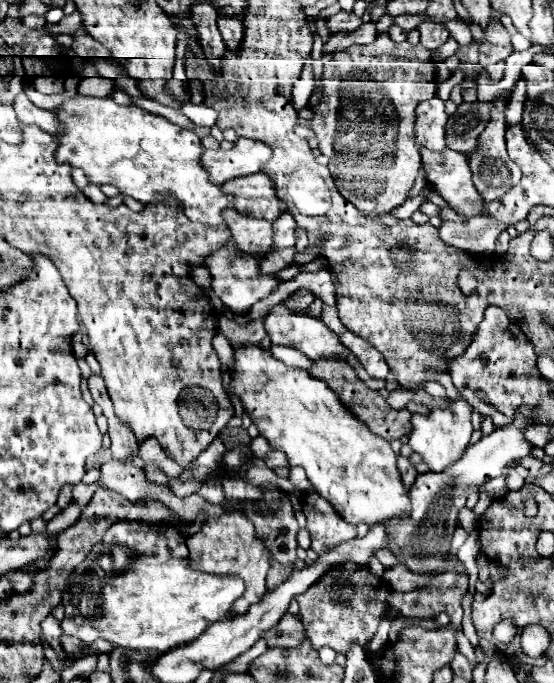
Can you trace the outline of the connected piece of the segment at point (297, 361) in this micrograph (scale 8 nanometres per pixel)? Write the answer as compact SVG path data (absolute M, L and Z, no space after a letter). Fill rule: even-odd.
M272 346L270 348L272 356L282 360L286 366L292 366L292 368L304 368L308 370L312 366L312 360L308 360L302 352L294 350L294 348L286 348L286 346Z

